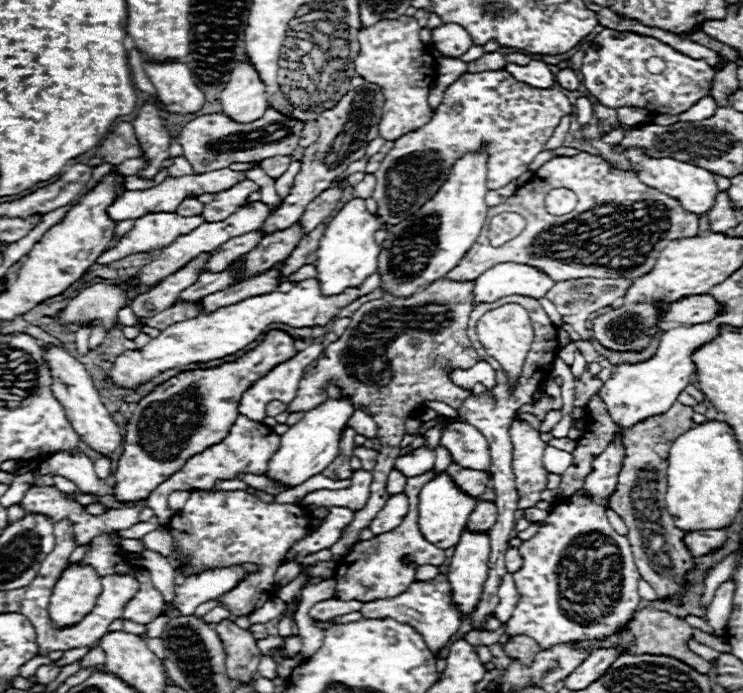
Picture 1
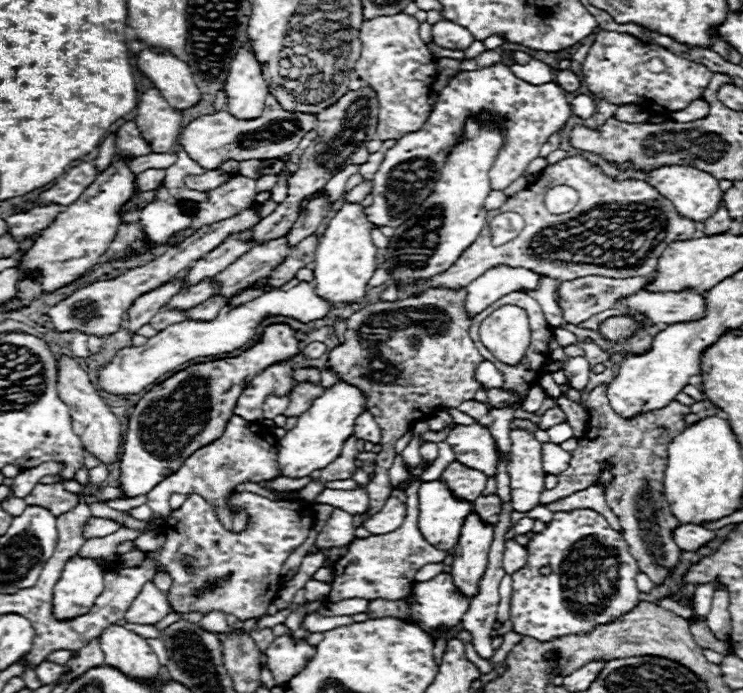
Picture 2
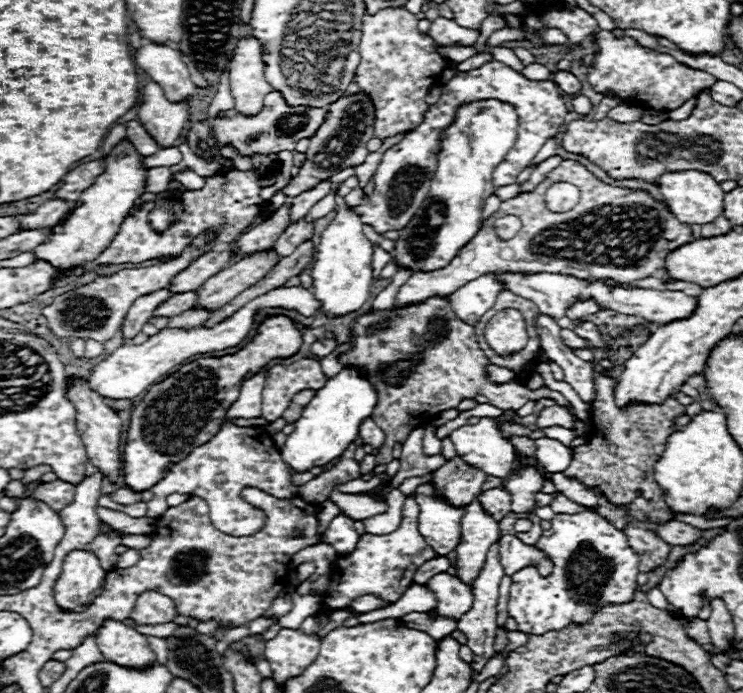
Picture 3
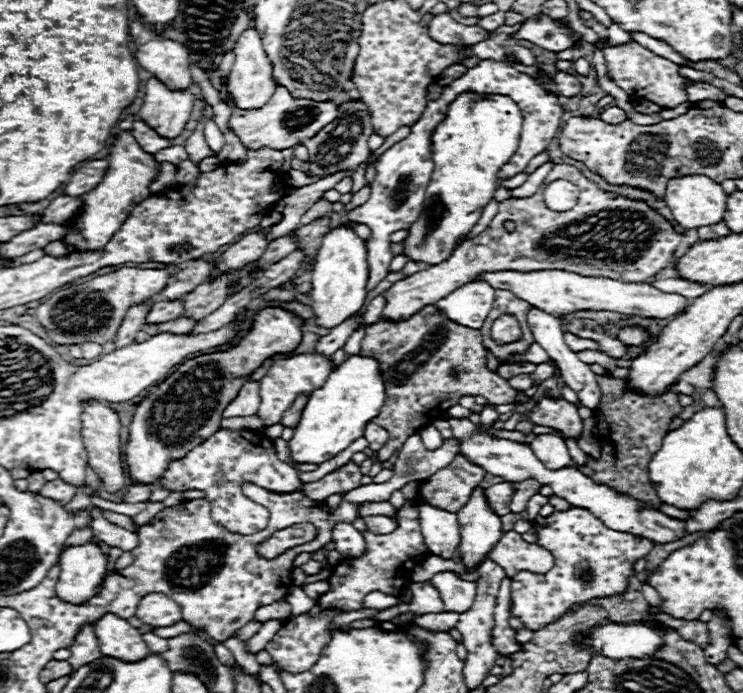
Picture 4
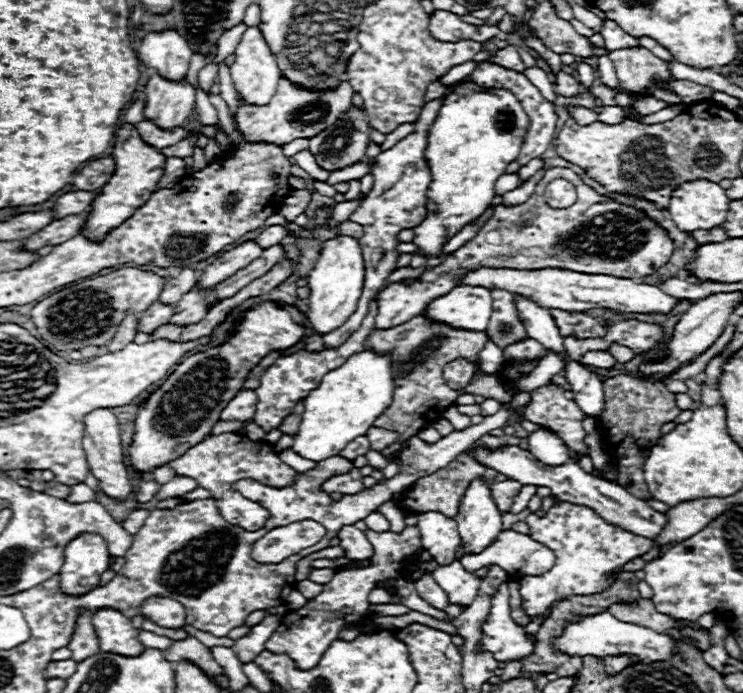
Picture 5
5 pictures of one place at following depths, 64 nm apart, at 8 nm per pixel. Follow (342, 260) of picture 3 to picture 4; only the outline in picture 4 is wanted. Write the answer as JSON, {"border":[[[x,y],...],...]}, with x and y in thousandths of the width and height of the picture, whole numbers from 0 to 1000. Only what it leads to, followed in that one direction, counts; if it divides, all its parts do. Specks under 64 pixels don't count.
{"border":[[[466,323],[441,332],[425,367],[423,387],[417,392],[420,407],[420,447],[428,470],[450,473],[474,453],[479,453],[493,436],[493,407],[495,407],[495,361],[493,349]]]}

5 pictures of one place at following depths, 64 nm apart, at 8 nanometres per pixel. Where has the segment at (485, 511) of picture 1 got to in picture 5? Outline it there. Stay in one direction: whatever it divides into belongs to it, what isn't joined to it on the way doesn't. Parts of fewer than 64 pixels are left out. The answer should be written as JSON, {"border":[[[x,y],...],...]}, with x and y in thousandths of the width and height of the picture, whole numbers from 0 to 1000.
{"border":[[[678,693],[678,696],[668,696],[668,698],[659,701],[662,719],[665,719],[665,724],[668,724],[668,730],[676,742],[686,739],[689,722],[700,710],[700,704],[703,704],[703,698],[694,696],[694,693]]]}

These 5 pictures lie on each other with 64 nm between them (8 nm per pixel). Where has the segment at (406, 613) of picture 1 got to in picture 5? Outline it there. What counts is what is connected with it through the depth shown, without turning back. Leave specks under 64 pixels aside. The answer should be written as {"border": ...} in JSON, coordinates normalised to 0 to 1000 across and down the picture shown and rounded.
{"border":[[[611,808],[606,817],[590,820],[581,831],[590,846],[603,857],[603,872],[630,874],[643,857],[646,834],[627,825],[616,808]]]}

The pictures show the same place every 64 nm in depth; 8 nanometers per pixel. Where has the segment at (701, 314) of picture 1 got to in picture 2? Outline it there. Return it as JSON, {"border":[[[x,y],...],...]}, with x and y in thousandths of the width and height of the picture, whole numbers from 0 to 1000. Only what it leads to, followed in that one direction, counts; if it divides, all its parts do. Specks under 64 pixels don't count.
{"border":[[[856,421],[843,430],[843,447],[864,450],[880,468],[907,468],[907,465],[931,465],[950,456],[950,433],[945,424],[934,421]]]}

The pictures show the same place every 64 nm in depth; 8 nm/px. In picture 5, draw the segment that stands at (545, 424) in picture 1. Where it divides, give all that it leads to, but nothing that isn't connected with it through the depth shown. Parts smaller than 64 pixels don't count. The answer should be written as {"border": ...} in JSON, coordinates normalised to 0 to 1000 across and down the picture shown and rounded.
{"border":[[[743,554],[721,560],[716,566],[713,583],[705,589],[705,600],[713,609],[748,623],[762,638],[770,658],[775,652],[789,655],[789,641],[786,641],[789,626],[783,618],[786,597],[775,580],[759,571],[756,560]]]}

